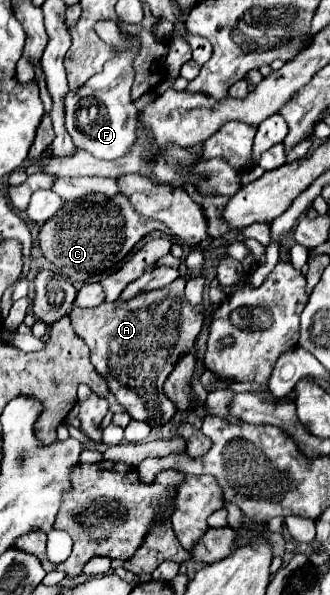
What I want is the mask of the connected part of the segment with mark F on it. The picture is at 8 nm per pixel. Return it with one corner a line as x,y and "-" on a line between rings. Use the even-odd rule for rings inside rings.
100,20
96,24
98,36
112,44
120,54
104,64
104,70
100,74
94,74
84,86
78,90
68,90
64,96
64,114
66,114
66,130
72,136
74,144
80,150
88,150
92,156
102,160
114,160
126,154
126,150
132,146
136,138
136,118
138,110
132,106
130,98
130,86
134,80
134,68
132,58
136,52
138,42
130,36
122,36
118,30
118,24
112,20
-
88,100
92,102
88,108
80,108
80,102

